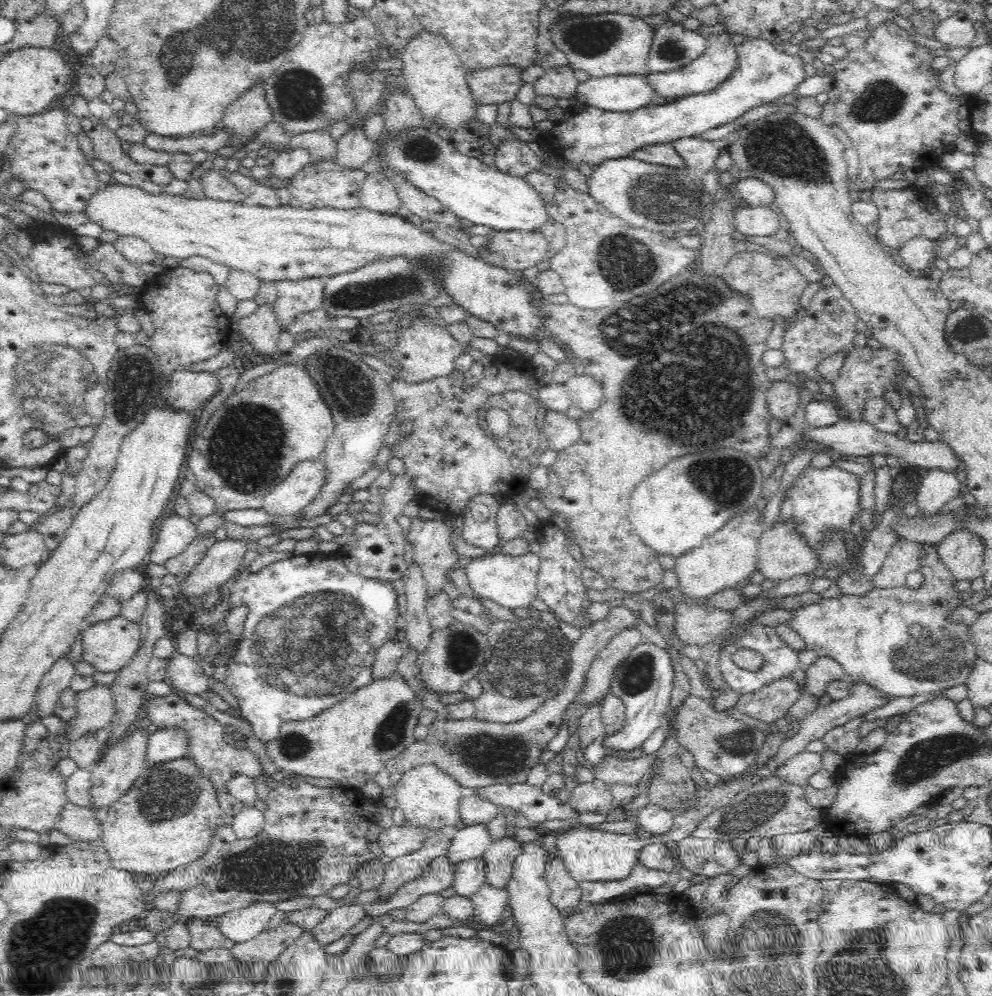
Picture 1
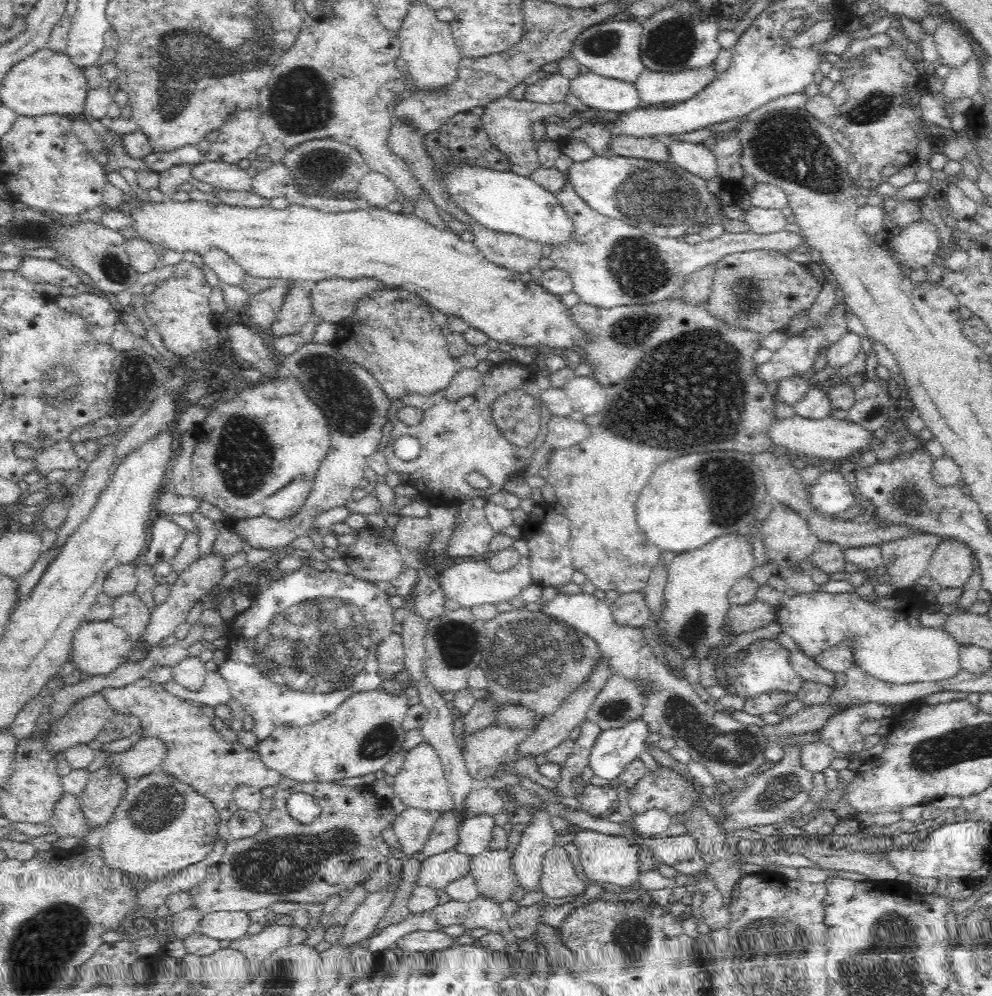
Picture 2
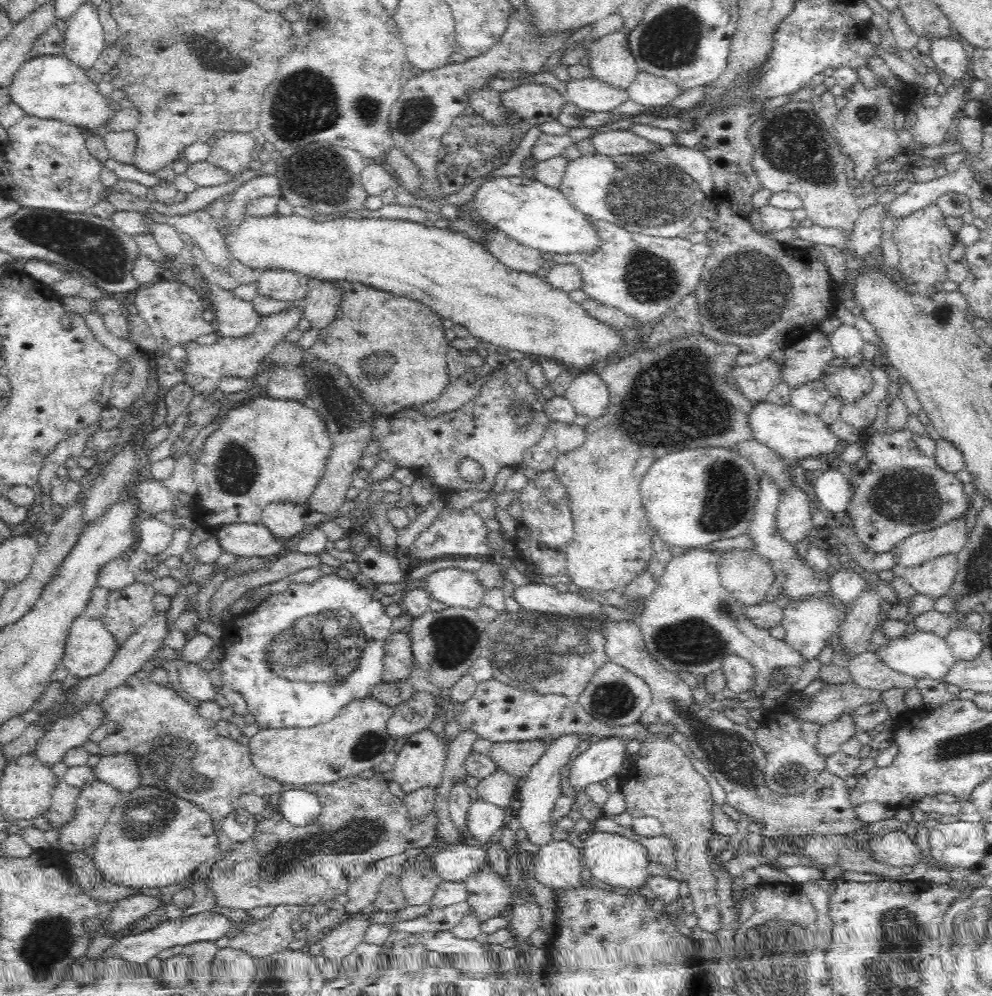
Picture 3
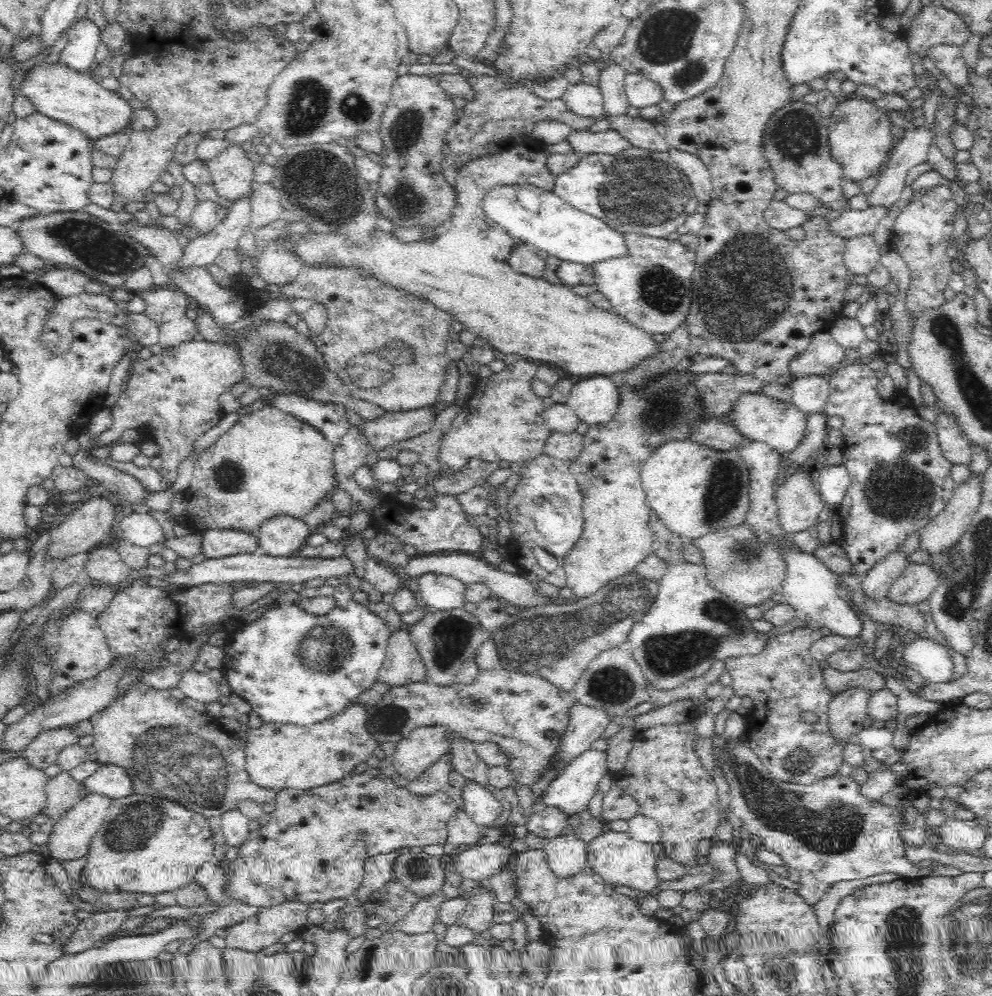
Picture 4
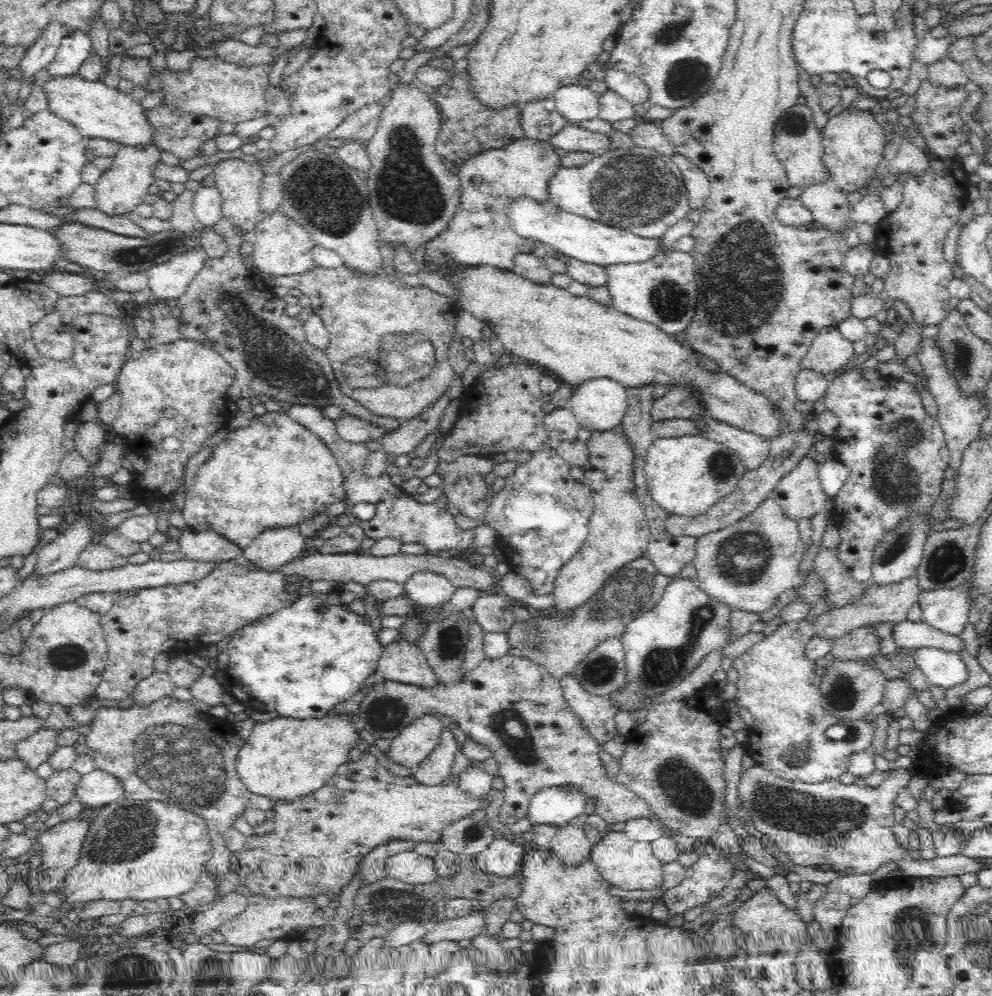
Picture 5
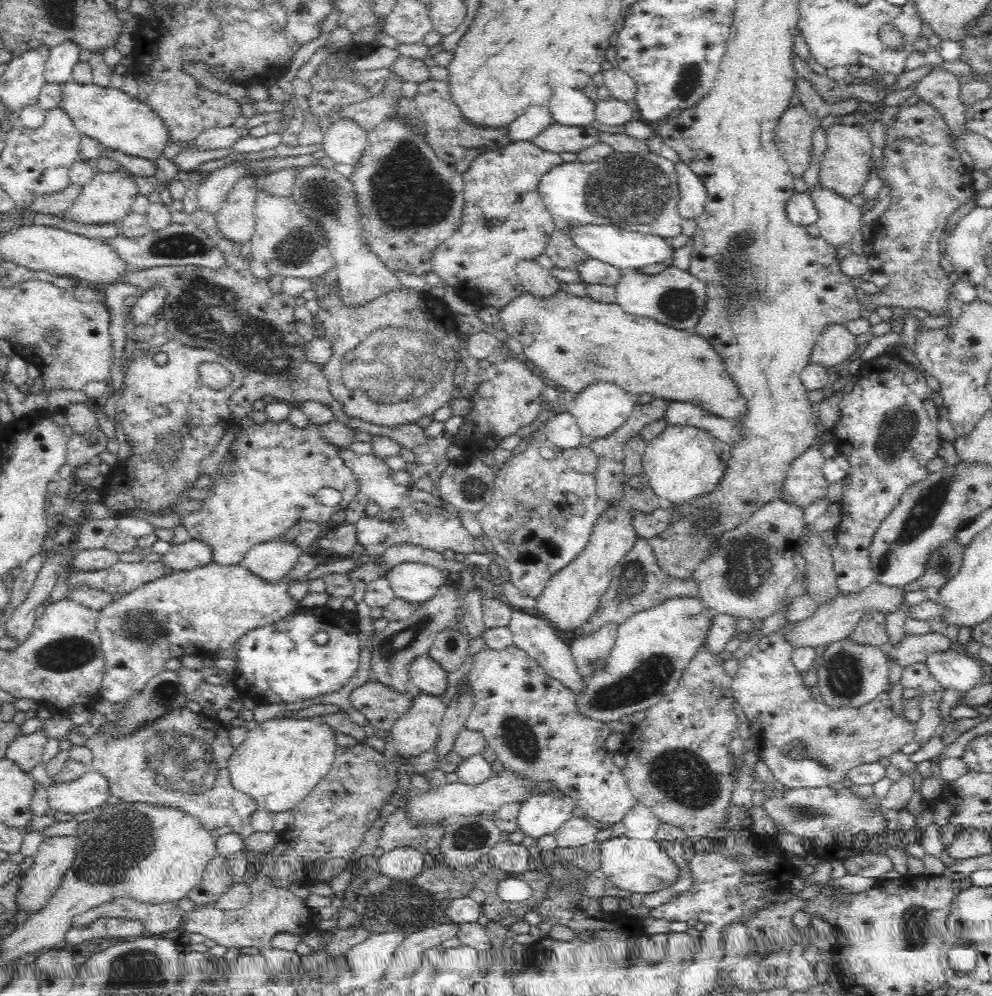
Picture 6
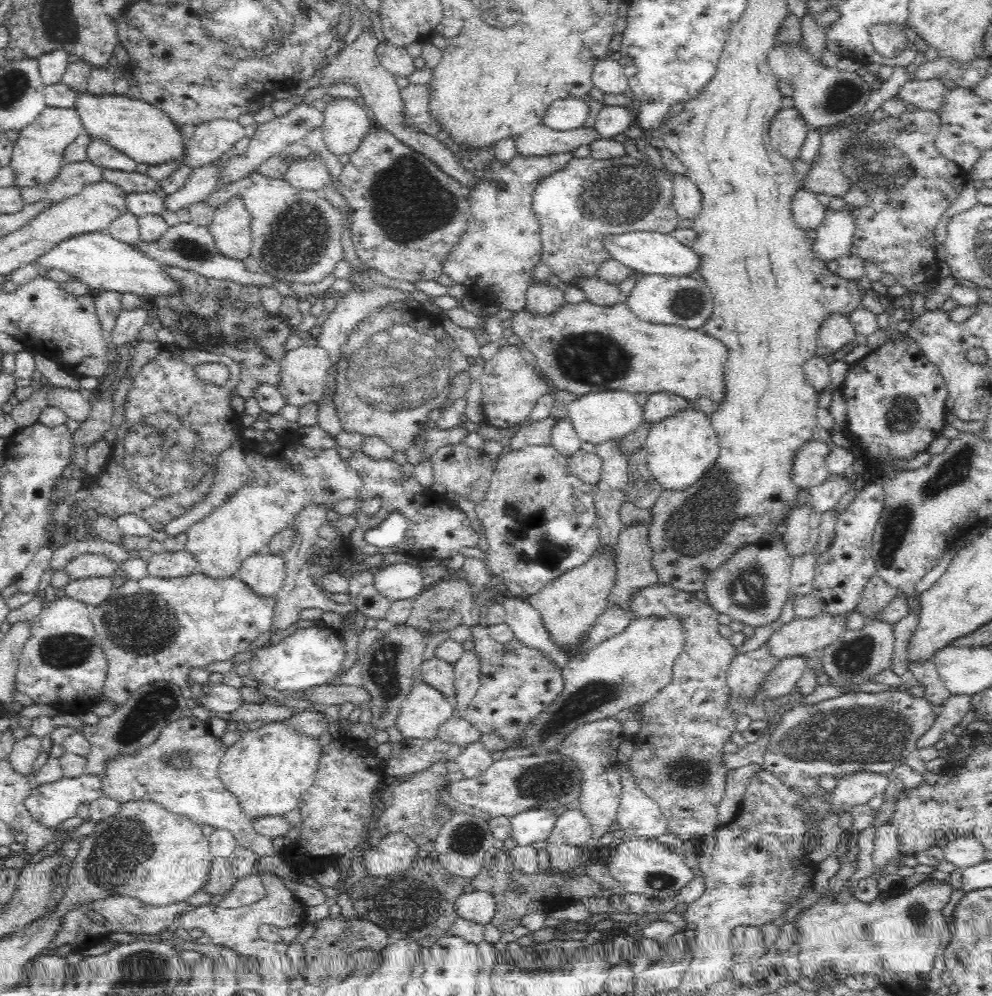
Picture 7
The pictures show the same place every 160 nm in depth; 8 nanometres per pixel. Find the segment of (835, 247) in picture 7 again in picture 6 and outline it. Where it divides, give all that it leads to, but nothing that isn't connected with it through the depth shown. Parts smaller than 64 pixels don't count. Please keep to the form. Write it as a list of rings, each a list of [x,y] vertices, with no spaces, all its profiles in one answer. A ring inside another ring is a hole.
[[[821,184],[807,191],[818,211],[816,226],[828,244],[840,247],[850,241],[861,228],[861,217],[866,209],[836,194]]]

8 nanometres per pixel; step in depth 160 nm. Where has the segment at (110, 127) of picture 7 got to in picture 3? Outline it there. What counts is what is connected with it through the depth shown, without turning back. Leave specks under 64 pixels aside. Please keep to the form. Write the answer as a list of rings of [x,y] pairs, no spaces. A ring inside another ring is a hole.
[[[62,53],[27,60],[12,76],[8,92],[10,100],[25,114],[56,119],[87,131],[99,131],[99,127],[116,111],[110,107],[106,97],[100,95],[97,84],[91,81],[87,72]]]

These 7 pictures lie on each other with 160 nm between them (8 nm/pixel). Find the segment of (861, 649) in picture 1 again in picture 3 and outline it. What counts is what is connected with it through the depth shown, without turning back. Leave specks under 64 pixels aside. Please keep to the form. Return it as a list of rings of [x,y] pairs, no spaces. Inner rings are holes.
[[[831,593],[820,594],[820,596],[810,594],[802,600],[788,599],[782,604],[781,625],[785,630],[785,642],[806,660],[816,659],[823,649],[836,639],[849,610],[850,606]],[[916,629],[912,634],[904,634],[887,640],[886,646],[874,653],[882,661],[882,665],[890,667],[892,671],[896,671],[900,675],[914,677],[915,679],[940,680],[940,678],[944,678],[948,674],[957,661],[946,638],[936,636],[932,632]]]

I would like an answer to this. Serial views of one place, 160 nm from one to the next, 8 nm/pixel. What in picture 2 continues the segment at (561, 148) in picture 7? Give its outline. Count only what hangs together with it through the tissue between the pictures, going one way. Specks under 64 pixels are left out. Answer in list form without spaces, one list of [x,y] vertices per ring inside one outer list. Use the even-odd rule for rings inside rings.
[[[621,136],[609,142],[613,155],[624,158],[641,158],[654,162],[671,161],[668,141],[657,137],[634,138]]]

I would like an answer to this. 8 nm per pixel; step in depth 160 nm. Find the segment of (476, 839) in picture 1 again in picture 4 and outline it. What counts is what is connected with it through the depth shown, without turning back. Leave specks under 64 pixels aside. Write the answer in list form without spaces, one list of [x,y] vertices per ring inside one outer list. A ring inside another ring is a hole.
[[[468,781],[463,786],[463,809],[480,829],[494,827],[498,817],[502,814],[502,805],[486,786],[474,781]]]

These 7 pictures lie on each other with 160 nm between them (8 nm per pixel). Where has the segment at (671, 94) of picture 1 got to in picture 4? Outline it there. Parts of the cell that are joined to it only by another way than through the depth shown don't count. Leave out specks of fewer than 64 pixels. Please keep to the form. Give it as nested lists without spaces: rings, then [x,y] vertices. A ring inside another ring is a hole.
[[[641,74],[626,75],[624,84],[629,105],[634,108],[654,106],[664,99],[660,85]]]

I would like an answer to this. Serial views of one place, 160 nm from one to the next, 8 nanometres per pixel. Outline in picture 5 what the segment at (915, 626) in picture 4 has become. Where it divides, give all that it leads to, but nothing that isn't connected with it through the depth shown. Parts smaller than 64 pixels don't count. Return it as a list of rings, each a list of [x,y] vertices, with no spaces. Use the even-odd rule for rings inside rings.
[[[824,546],[814,559],[813,570],[821,576],[827,588],[825,603],[814,603],[804,621],[813,624],[817,616],[829,609],[840,608],[855,603],[867,591],[867,582],[858,582],[852,578],[841,565],[836,553]]]

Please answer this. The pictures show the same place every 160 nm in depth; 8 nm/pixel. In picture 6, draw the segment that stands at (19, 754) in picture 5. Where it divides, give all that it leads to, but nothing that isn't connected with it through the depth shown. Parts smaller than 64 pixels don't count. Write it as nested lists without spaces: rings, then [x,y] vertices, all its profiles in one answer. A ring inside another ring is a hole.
[[[44,729],[20,734],[10,743],[5,758],[16,762],[24,772],[32,773],[36,764],[42,763],[42,754],[48,738]]]

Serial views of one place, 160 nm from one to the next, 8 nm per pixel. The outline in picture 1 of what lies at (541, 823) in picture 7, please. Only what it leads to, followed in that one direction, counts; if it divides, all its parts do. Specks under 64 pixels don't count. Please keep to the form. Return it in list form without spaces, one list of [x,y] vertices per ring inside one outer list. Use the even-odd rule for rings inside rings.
[[[640,643],[630,655],[614,668],[609,692],[624,703],[625,725],[618,734],[607,735],[604,748],[634,750],[657,728],[664,725],[664,718],[671,706],[674,671],[672,655],[666,648],[654,643]]]

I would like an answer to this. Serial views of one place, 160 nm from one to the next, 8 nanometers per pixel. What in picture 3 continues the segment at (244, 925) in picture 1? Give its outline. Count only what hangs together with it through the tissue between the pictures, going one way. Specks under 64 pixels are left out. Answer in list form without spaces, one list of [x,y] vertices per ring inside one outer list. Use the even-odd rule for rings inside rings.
[[[213,911],[204,912],[196,916],[180,917],[177,920],[167,920],[158,924],[154,929],[140,934],[127,934],[120,940],[116,941],[111,947],[108,947],[103,954],[106,956],[115,956],[123,958],[125,963],[136,963],[142,966],[146,965],[146,962],[153,956],[156,956],[158,952],[166,950],[171,946],[186,946],[192,944],[192,942],[214,942],[218,938],[226,936],[232,932],[235,923],[230,918],[224,916],[224,914],[214,913]]]

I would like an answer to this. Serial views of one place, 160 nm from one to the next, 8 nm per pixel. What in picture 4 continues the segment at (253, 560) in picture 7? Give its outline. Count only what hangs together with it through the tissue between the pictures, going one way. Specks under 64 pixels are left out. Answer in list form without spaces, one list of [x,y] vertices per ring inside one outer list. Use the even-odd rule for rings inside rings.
[[[281,515],[265,521],[256,533],[259,551],[270,556],[289,557],[305,544],[310,528],[302,519]]]

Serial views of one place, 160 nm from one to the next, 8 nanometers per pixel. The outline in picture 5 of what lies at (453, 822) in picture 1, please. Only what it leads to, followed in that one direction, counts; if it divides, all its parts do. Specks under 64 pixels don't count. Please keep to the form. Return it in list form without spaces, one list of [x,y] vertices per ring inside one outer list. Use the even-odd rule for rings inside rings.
[[[424,715],[417,718],[391,740],[389,755],[392,762],[411,770],[416,769],[436,748],[443,730],[439,716]]]

